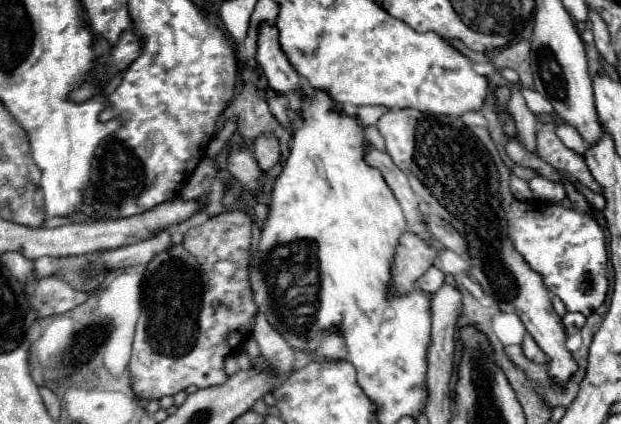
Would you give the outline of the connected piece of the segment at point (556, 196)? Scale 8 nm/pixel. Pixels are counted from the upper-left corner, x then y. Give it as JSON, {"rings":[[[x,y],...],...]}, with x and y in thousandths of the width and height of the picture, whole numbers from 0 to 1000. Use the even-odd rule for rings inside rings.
{"rings":[[[858,417],[852,427],[852,446],[858,455],[862,469],[871,469],[871,474],[887,474],[887,479],[900,479],[907,474],[913,460],[910,460],[910,446],[894,432],[894,427],[884,427],[878,417]]]}

